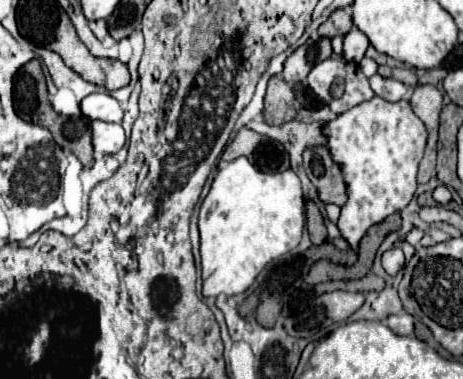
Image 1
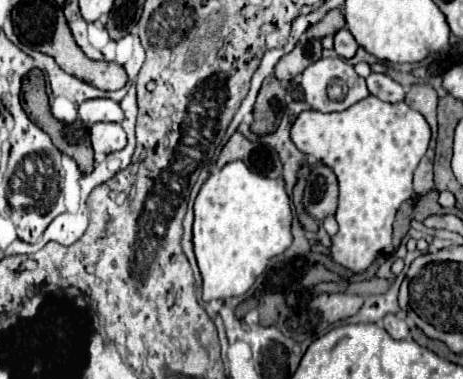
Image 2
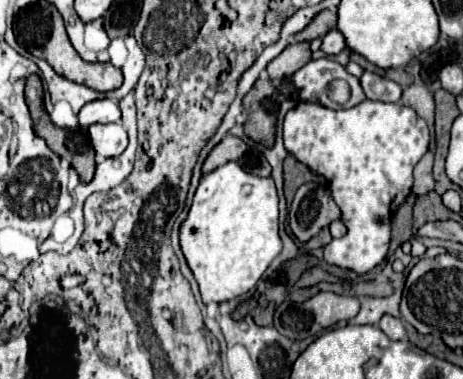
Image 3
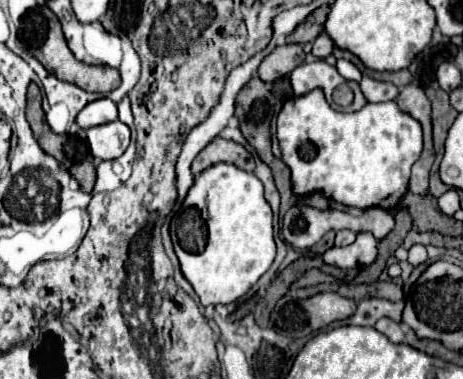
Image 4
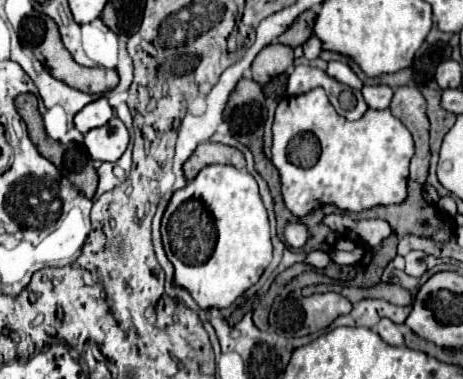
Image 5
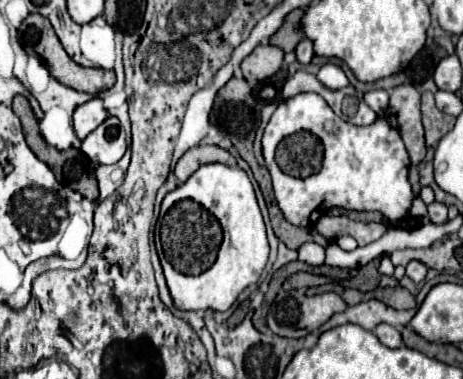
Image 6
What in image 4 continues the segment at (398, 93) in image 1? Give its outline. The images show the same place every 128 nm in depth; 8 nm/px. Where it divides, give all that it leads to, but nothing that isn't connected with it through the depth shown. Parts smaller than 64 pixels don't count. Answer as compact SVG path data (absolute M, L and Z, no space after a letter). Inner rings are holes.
M368 76L362 78L360 82L360 88L362 88L362 94L366 96L368 102L388 102L388 100L394 100L398 96L398 88L390 82L378 82L378 80L372 80Z

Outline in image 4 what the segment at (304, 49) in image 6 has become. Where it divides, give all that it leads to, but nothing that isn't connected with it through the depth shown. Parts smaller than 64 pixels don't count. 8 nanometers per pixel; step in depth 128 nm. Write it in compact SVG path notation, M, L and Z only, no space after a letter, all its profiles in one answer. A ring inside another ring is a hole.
M322 32L316 40L314 40L314 46L312 46L312 54L316 56L316 58L326 58L326 56L330 56L332 54L332 48L334 48L334 44L332 44L332 40Z

